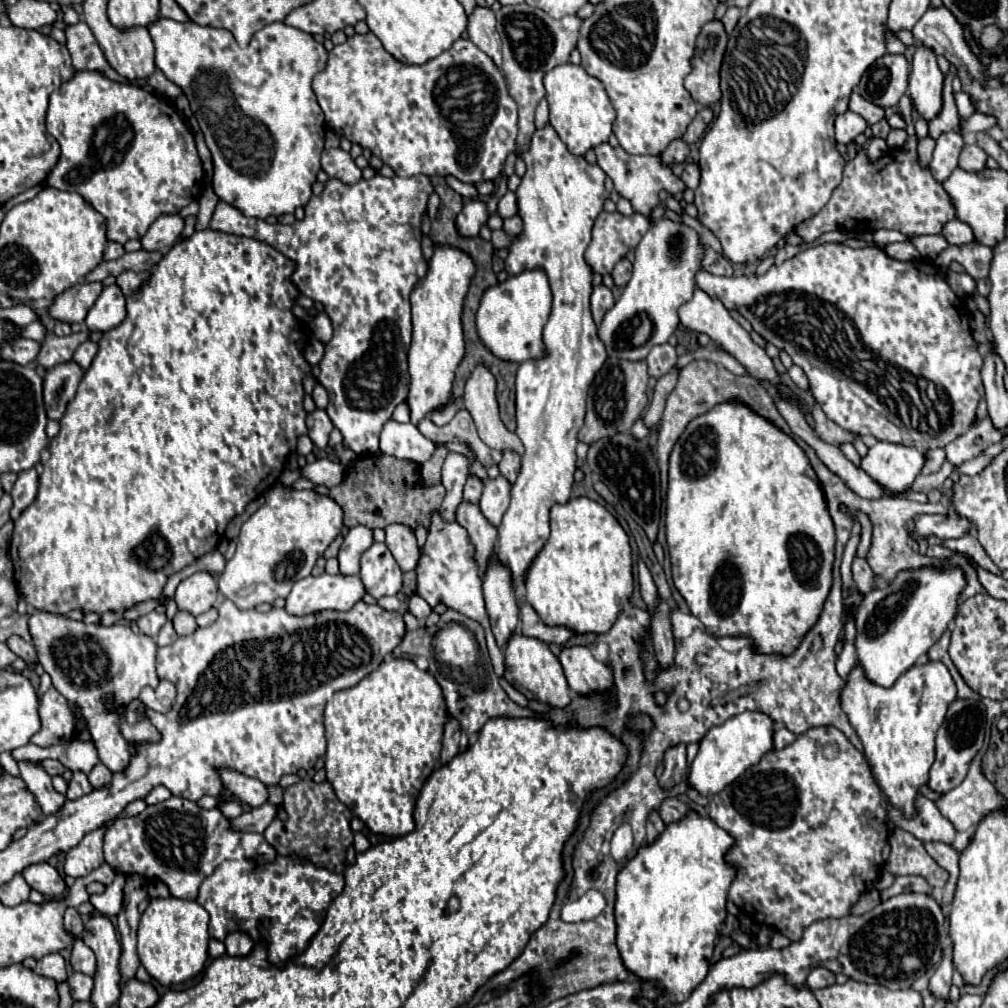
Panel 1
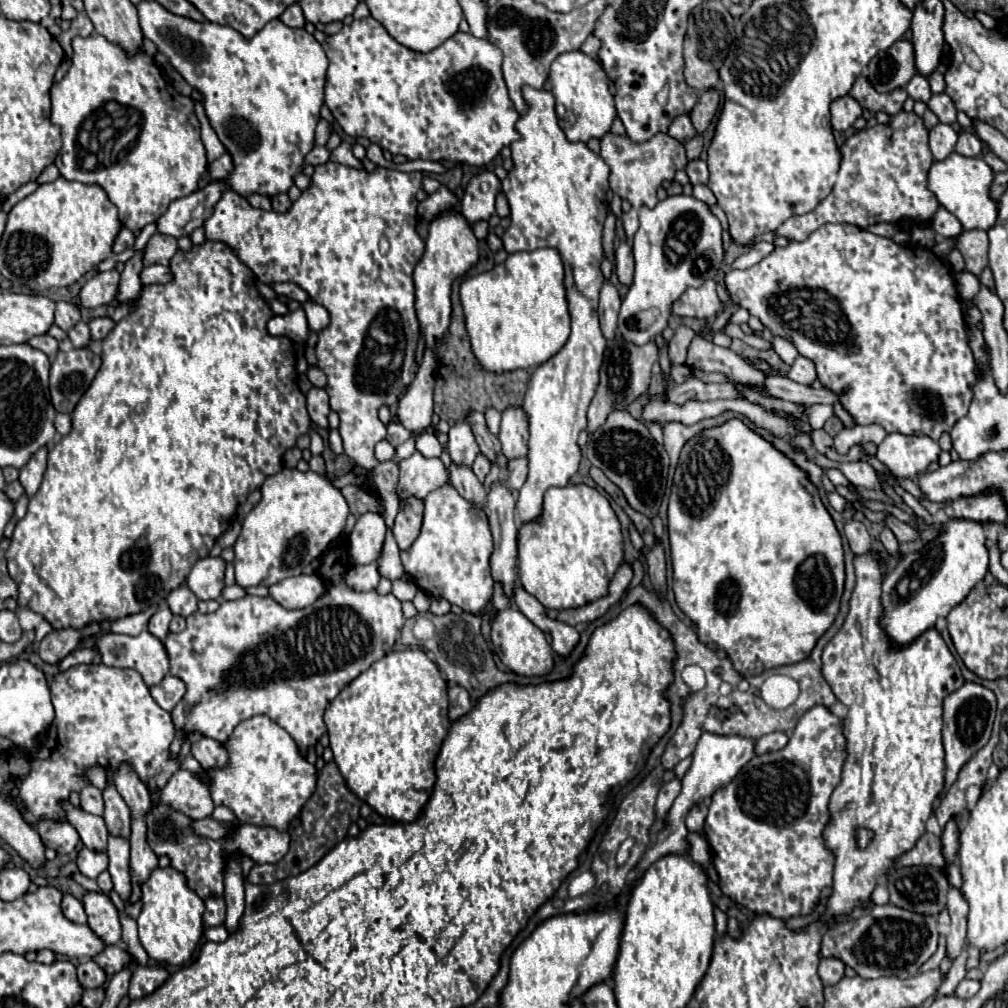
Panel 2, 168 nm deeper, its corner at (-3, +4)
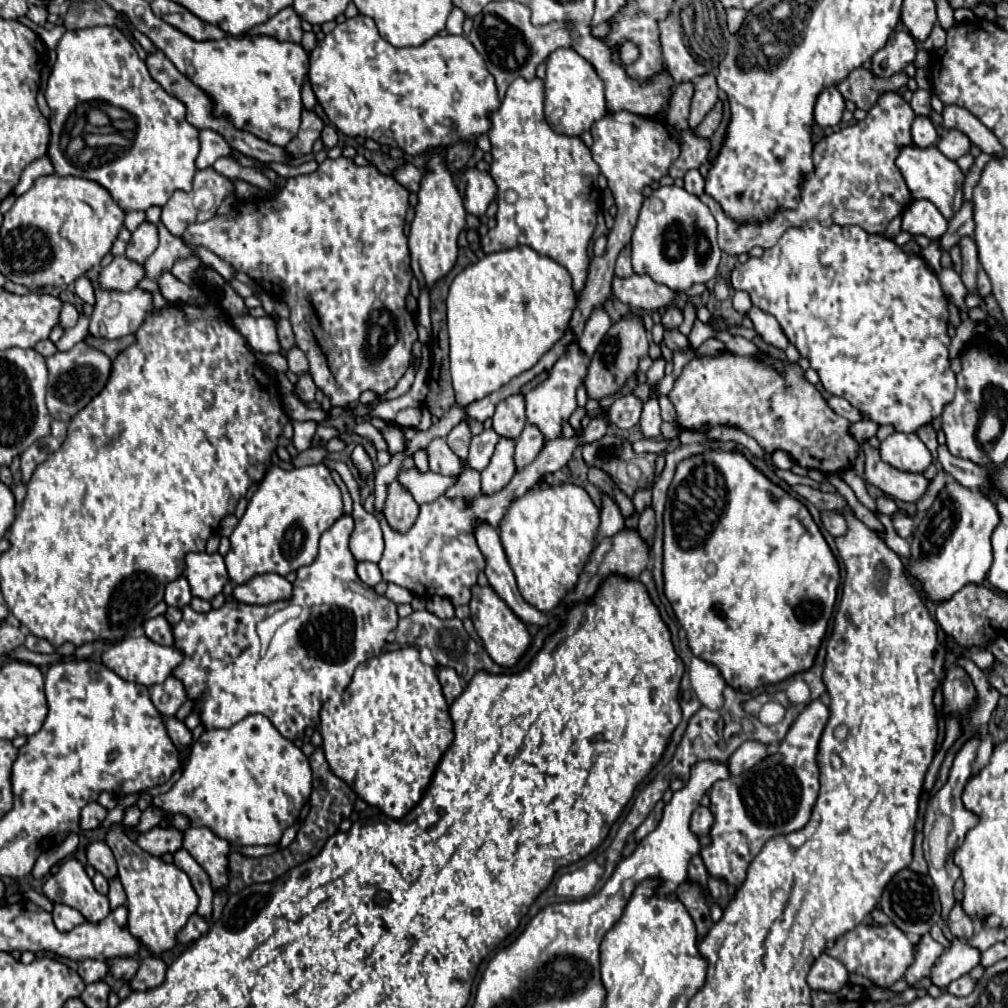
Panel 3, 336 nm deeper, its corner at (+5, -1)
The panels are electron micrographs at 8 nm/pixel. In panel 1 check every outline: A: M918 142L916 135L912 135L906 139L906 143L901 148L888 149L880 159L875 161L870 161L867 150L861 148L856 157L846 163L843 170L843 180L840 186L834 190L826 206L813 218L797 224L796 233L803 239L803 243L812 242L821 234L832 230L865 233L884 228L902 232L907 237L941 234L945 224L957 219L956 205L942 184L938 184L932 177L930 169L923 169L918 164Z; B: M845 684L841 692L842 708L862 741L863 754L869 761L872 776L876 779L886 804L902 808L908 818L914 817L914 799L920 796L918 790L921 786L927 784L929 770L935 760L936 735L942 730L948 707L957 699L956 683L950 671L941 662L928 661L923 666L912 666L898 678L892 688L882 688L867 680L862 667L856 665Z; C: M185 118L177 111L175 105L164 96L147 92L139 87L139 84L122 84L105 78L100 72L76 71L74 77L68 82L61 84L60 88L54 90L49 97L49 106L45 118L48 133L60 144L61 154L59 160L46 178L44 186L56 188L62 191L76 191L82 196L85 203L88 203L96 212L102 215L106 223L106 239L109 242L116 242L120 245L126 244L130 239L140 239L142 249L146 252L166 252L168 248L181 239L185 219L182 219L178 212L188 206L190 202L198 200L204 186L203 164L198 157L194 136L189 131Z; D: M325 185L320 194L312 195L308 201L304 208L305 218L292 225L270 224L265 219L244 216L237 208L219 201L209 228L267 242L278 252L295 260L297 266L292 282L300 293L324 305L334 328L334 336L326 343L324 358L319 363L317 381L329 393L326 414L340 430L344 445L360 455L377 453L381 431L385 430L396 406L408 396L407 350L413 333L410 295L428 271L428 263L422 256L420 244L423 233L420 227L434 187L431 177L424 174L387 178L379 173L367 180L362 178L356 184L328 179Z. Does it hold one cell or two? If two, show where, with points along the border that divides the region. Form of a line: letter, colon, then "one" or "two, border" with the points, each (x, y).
A: one
B: one
C: two, border (177, 214), (160, 215), (147, 228), (141, 239)
D: one

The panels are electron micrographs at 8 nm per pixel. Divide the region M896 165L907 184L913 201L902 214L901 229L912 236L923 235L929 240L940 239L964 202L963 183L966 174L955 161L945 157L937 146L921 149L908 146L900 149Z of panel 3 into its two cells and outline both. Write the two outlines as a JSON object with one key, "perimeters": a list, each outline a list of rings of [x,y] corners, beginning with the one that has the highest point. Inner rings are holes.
{"perimeters":[[[[908,146],[900,149],[896,165],[899,167],[914,200],[927,199],[927,201],[931,201],[947,221],[951,221],[955,217],[955,213],[961,209],[964,202],[963,183],[966,177],[955,161],[945,157],[937,146],[926,149]]],[[[913,200],[902,214],[901,229],[912,236],[923,235],[929,240],[940,239],[948,229],[948,221],[931,201]]]]}

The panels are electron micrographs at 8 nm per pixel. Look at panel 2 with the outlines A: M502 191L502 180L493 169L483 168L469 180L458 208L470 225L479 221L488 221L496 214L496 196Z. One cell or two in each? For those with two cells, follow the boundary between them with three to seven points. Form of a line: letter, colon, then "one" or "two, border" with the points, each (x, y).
A: one

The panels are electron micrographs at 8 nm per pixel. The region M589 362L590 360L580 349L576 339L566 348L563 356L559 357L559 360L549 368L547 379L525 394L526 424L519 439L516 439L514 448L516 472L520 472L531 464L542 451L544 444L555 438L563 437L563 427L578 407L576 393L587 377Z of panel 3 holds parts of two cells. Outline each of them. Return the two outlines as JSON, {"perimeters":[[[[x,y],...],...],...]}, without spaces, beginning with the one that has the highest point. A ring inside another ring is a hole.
{"perimeters":[[[[576,339],[566,348],[563,356],[559,357],[559,360],[549,368],[547,379],[525,394],[526,422],[539,429],[543,435],[544,444],[555,438],[563,437],[563,427],[578,407],[576,393],[587,377],[589,362],[590,360],[580,349]]],[[[526,422],[525,428],[516,439],[514,463],[516,472],[525,469],[539,455],[544,447],[543,435],[537,427]]]]}

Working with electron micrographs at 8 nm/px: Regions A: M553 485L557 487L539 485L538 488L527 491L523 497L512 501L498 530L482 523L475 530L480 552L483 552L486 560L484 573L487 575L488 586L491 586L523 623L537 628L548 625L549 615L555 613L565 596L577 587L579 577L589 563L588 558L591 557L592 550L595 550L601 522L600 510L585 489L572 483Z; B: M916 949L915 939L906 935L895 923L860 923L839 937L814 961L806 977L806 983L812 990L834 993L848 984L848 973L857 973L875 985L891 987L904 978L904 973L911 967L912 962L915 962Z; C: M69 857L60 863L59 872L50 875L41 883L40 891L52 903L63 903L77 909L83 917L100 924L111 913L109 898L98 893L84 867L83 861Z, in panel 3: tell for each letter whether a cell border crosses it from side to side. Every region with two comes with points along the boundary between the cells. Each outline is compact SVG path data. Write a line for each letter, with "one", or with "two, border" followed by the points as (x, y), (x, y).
A: two, border (498, 530), (500, 543), (514, 575), (518, 592), (530, 604), (548, 615)
B: two, border (823, 952), (834, 957), (848, 972)
C: one

